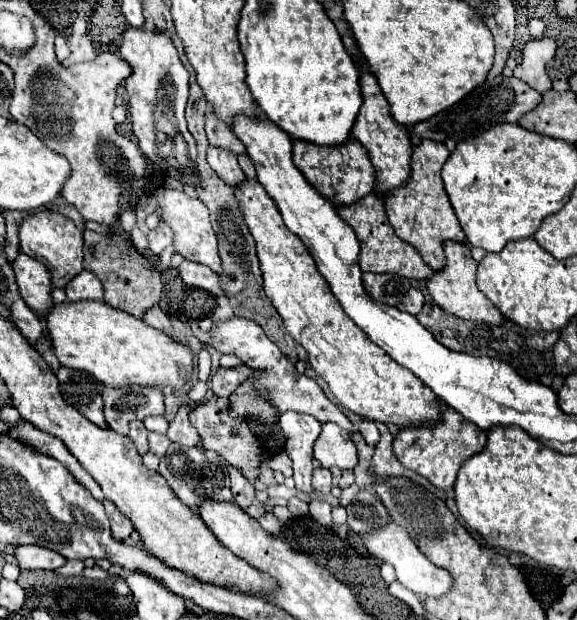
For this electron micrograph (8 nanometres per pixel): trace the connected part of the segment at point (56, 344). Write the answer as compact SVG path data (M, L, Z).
M63 302L55 304L49 312L45 318L47 330L59 362L67 368L89 372L105 386L121 388L143 384L179 390L191 376L193 352L187 346L105 302Z

